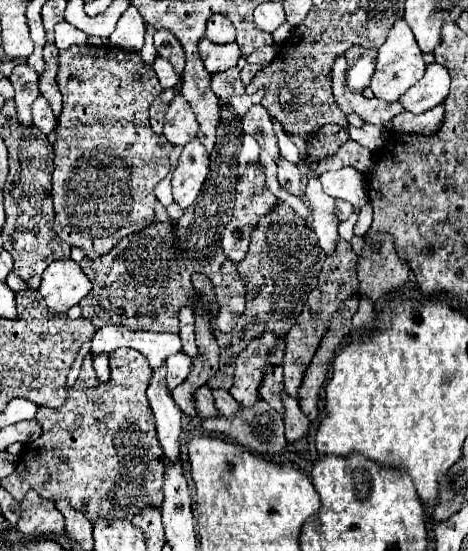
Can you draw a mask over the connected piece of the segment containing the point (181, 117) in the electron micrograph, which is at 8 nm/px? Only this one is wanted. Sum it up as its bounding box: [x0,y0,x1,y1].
[163,92,199,146]

